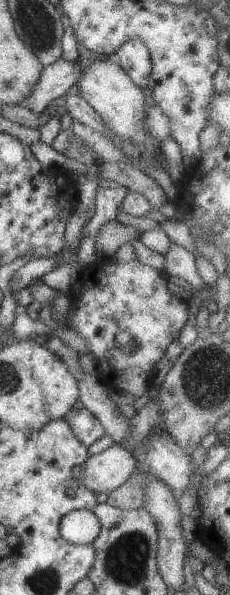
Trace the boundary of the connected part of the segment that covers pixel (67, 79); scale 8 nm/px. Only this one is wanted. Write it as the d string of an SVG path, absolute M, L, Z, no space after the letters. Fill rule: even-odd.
M60 59L54 64L43 67L38 84L21 105L41 115L52 100L65 96L67 90L73 84L77 84L80 74L82 68L78 66L78 61Z

